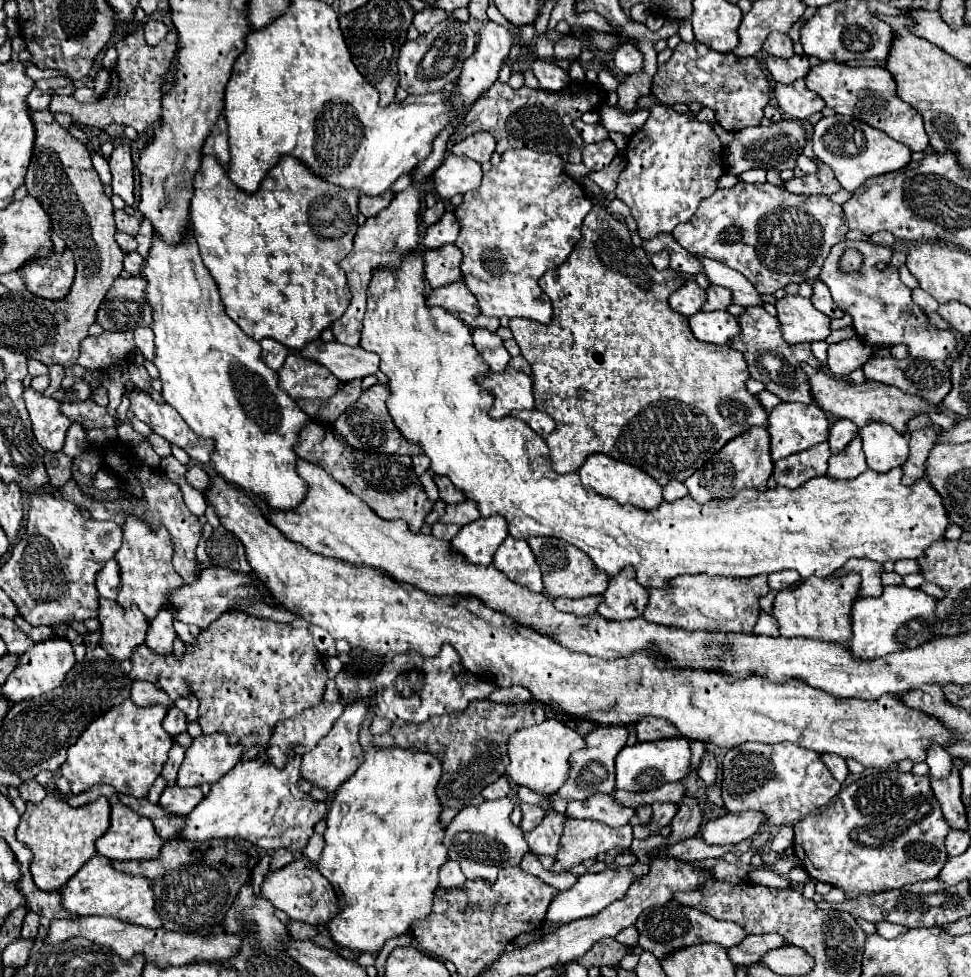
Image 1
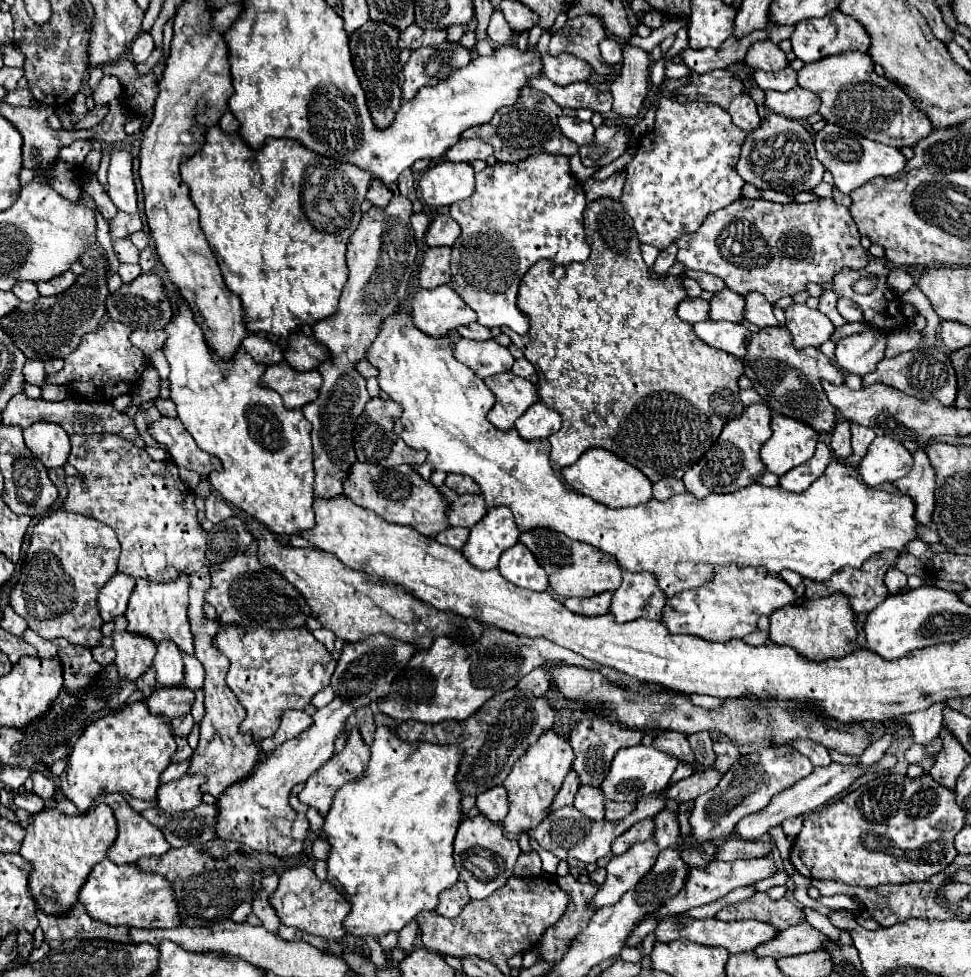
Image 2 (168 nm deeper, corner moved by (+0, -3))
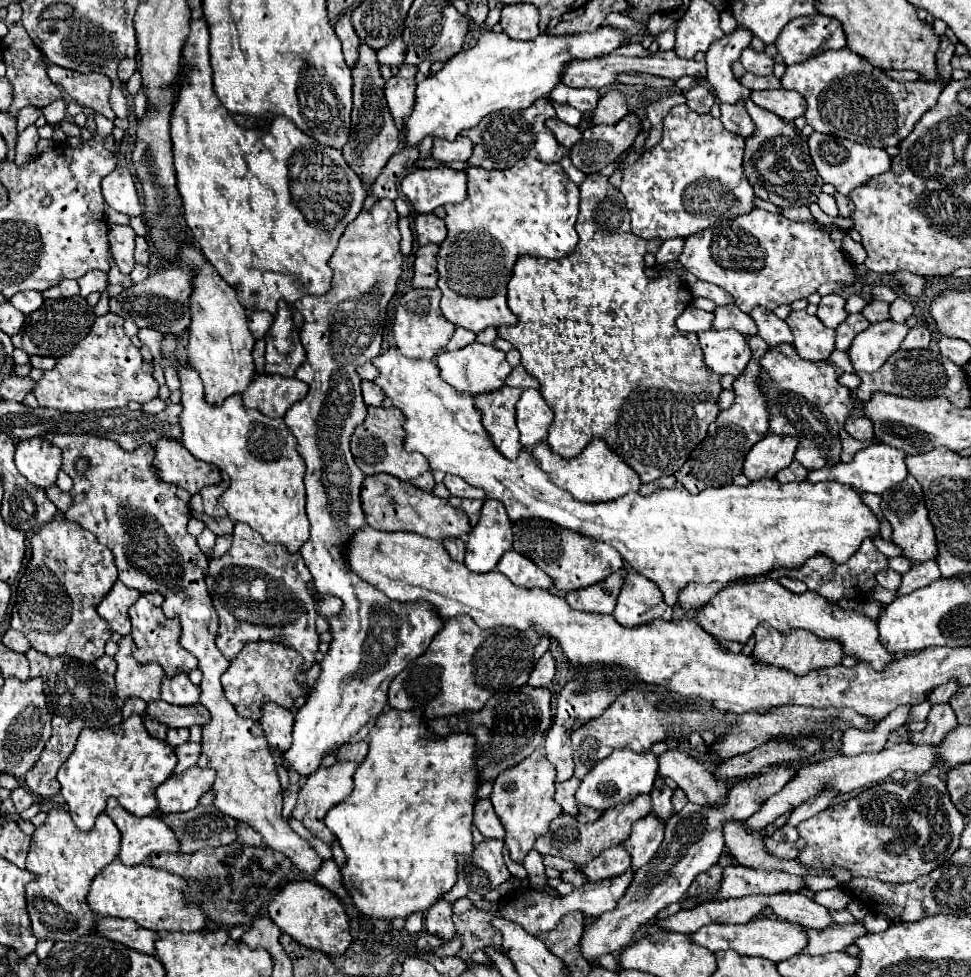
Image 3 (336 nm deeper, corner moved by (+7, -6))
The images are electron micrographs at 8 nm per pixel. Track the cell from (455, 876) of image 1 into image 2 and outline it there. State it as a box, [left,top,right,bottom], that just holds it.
[437,881,469,917]

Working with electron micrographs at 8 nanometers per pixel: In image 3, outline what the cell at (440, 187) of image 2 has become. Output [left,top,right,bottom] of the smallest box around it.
[400,166,466,214]

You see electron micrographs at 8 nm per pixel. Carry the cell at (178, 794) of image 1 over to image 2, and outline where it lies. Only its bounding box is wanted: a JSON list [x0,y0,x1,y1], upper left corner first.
[157,775,205,811]

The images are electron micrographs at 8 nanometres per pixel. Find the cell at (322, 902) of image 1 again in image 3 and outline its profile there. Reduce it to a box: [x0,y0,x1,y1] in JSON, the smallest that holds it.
[268,880,352,956]

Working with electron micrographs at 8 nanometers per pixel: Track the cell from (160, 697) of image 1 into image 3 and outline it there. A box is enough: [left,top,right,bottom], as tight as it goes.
[146,700,210,728]

